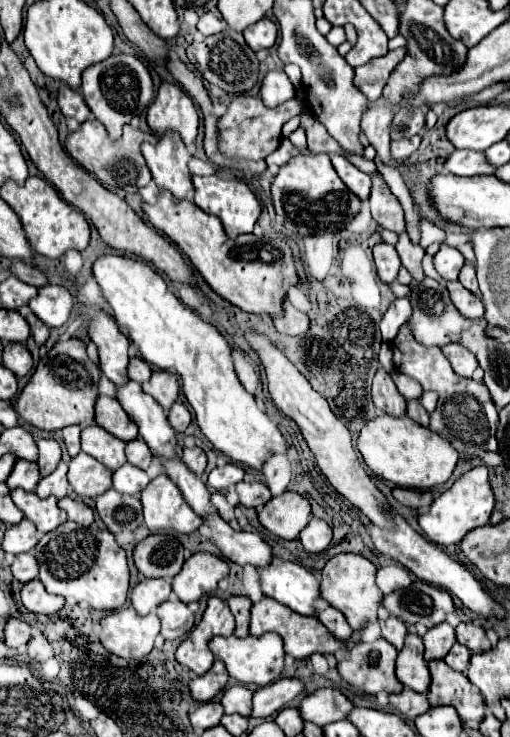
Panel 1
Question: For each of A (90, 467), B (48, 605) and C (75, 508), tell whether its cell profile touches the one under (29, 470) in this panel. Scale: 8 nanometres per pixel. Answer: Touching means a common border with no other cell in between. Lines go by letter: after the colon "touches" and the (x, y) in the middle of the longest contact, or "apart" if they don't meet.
A: apart
B: apart
C: apart

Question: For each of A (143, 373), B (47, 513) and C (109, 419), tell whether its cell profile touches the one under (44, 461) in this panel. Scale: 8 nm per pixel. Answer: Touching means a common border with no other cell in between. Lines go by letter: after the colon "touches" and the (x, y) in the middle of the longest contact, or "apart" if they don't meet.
A: apart
B: apart
C: apart

